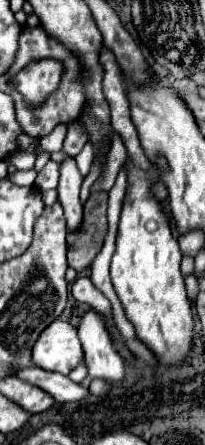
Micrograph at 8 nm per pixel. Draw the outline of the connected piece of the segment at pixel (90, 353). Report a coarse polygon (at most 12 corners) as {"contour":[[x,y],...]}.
{"contour":[[91,308],[77,334],[93,378],[121,380],[123,358],[105,322]]}

